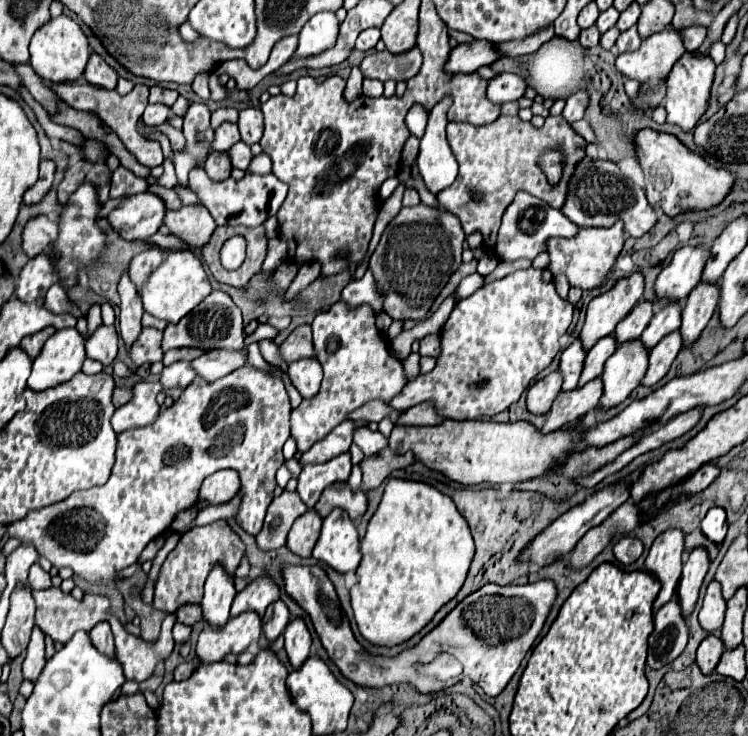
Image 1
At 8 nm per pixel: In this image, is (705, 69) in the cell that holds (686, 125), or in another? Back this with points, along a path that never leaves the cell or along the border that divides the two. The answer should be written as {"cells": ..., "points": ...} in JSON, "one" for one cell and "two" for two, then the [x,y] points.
{"cells":"one","points":[[699,98]]}

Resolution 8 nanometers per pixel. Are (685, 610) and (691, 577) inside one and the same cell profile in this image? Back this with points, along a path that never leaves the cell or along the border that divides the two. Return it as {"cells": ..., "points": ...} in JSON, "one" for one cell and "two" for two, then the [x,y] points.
{"cells":"one","points":[[687,594]]}

